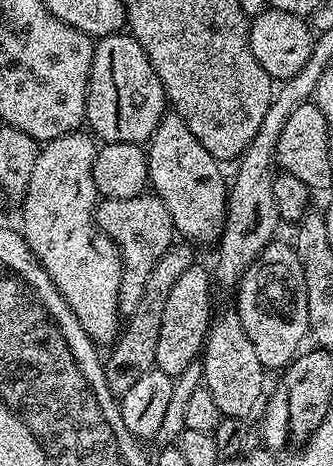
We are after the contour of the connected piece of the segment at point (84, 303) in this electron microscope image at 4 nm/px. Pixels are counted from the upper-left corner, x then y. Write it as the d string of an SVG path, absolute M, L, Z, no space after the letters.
M87 132L54 138L40 149L33 164L33 174L29 176L29 184L21 198L23 201L21 233L25 244L34 252L35 259L43 265L49 280L53 282L60 297L69 306L91 342L111 344L121 329L119 285L123 265L119 249L115 247L111 237L95 225L97 191L93 180L93 160L96 149L96 139Z

